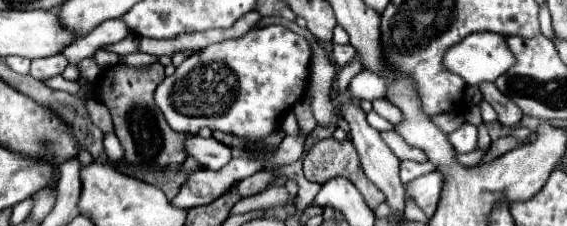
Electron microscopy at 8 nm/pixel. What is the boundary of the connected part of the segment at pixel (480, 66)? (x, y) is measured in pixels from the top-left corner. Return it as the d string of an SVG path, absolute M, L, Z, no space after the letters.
M473 32L447 50L443 64L453 74L461 76L469 86L479 86L483 82L495 82L501 74L505 74L515 64L515 54L511 54L511 48L507 46L507 36L495 32Z

